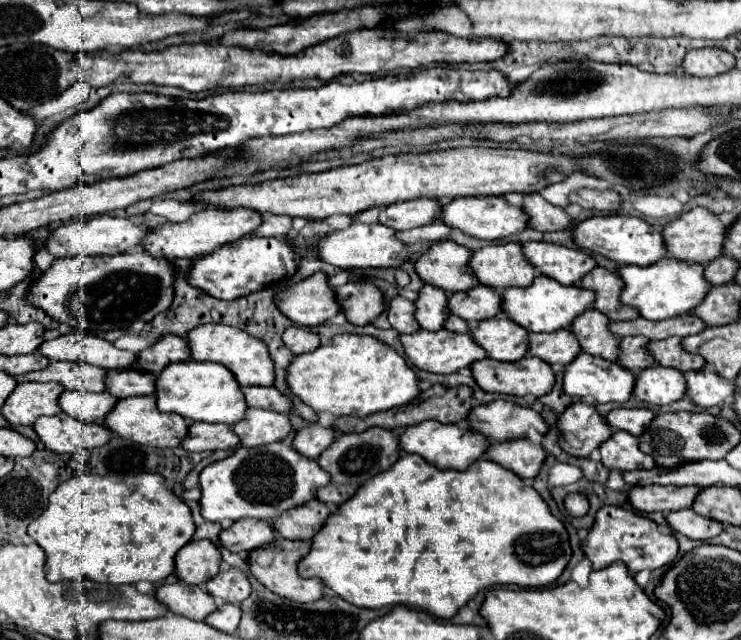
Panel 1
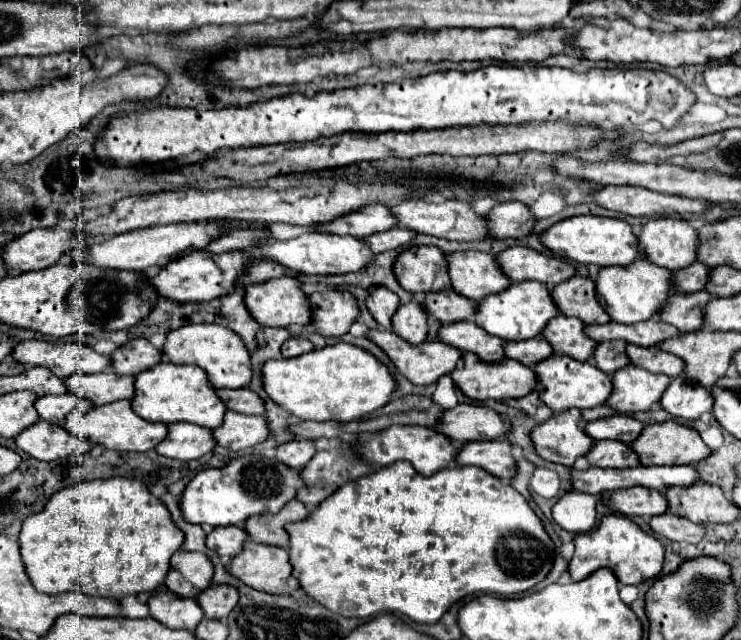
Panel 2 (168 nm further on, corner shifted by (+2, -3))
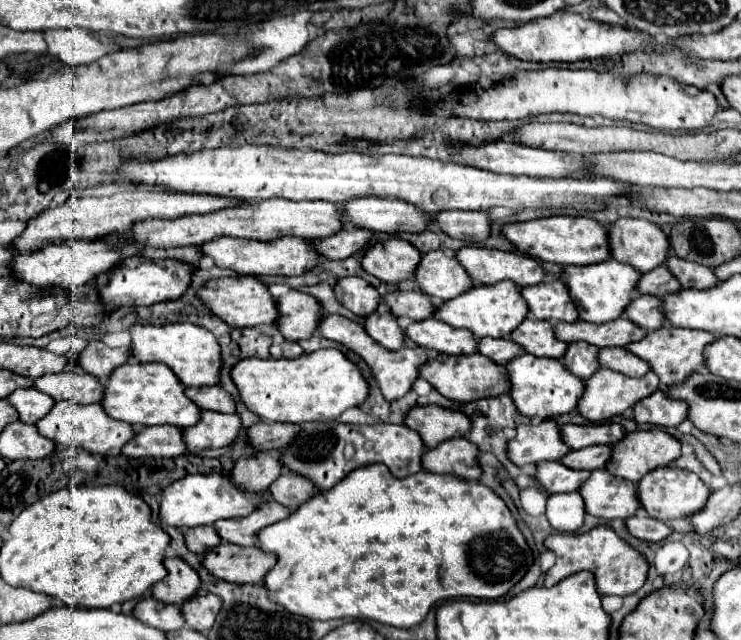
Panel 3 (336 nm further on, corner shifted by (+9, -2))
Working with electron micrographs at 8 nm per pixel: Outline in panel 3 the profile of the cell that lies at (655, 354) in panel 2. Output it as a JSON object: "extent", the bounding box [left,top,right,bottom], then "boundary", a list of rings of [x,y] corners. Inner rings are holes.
{"extent":[599,347,651,377],"boundary":[[[615,347],[615,349],[601,349],[599,351],[599,363],[601,367],[619,371],[629,377],[643,377],[651,367],[625,347]]]}

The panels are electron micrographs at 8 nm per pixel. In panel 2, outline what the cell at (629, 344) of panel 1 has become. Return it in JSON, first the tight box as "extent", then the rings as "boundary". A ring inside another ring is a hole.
{"extent":[592,342,630,374],"boundary":[[[600,342],[594,350],[592,362],[606,374],[614,374],[618,368],[630,366],[630,360],[626,358],[626,342]]]}

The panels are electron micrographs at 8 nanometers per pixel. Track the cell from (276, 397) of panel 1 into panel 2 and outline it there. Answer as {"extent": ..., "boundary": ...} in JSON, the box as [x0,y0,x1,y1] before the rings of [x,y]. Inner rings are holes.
{"extent":[216,388,264,416],"boundary":[[[238,388],[238,390],[216,390],[216,396],[226,404],[228,410],[242,412],[242,414],[256,414],[264,416],[264,402],[258,394],[254,394],[250,388]]]}

